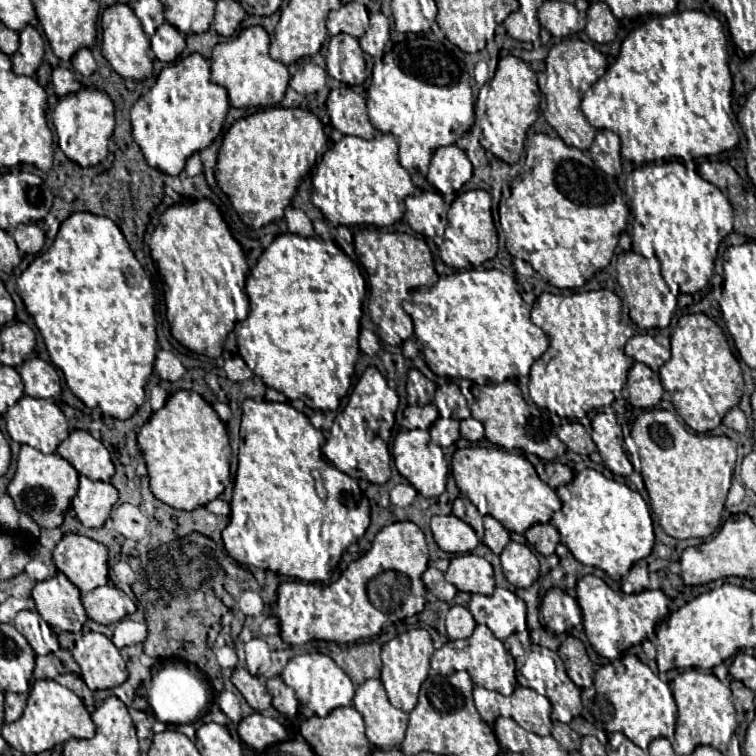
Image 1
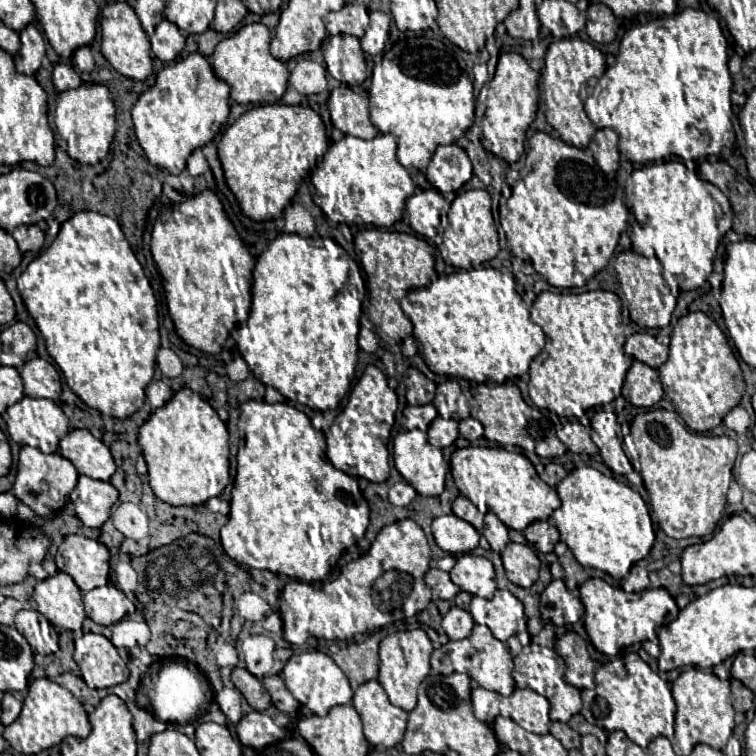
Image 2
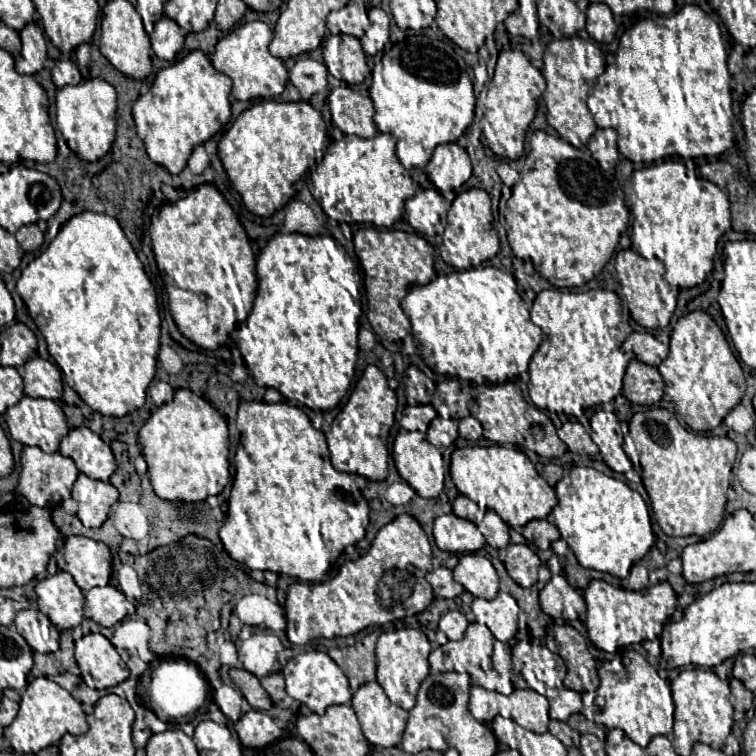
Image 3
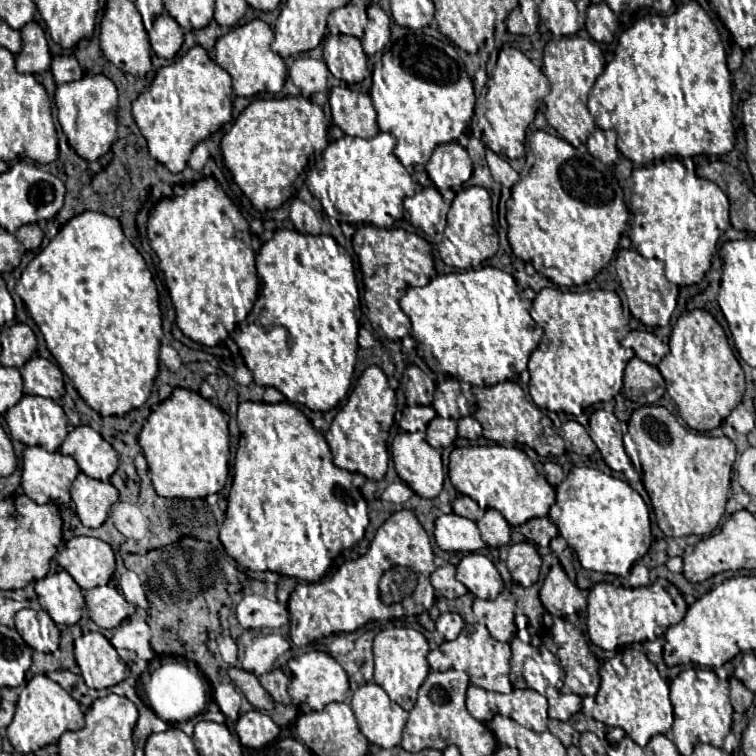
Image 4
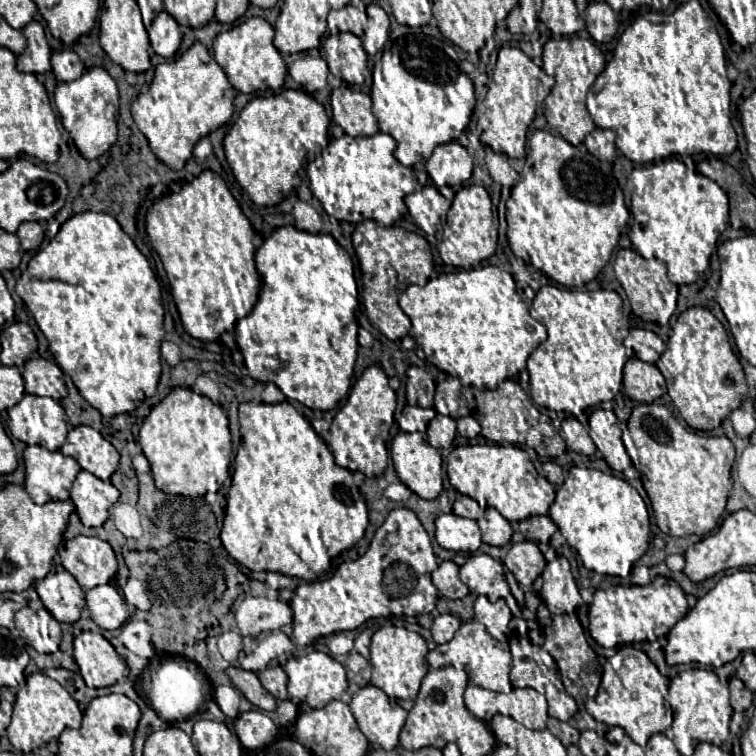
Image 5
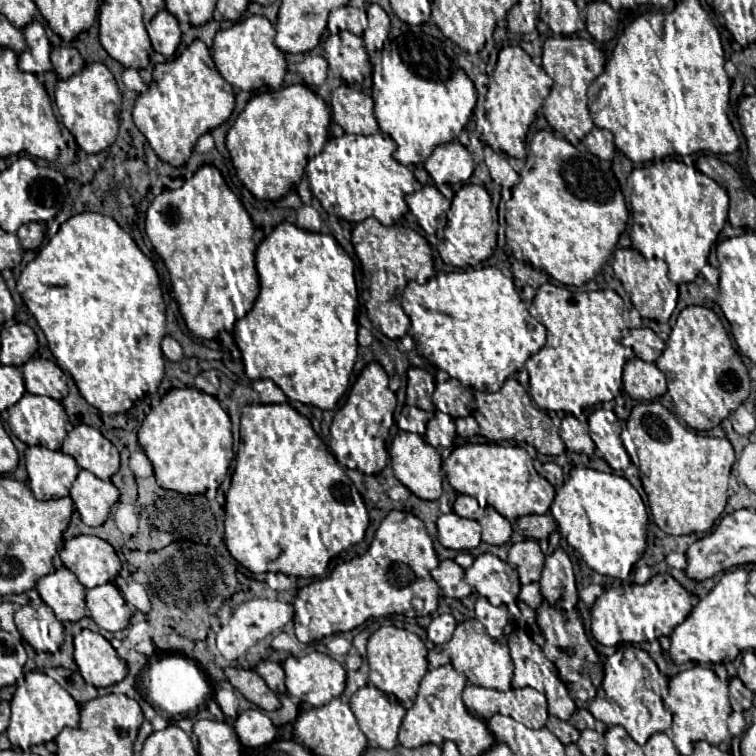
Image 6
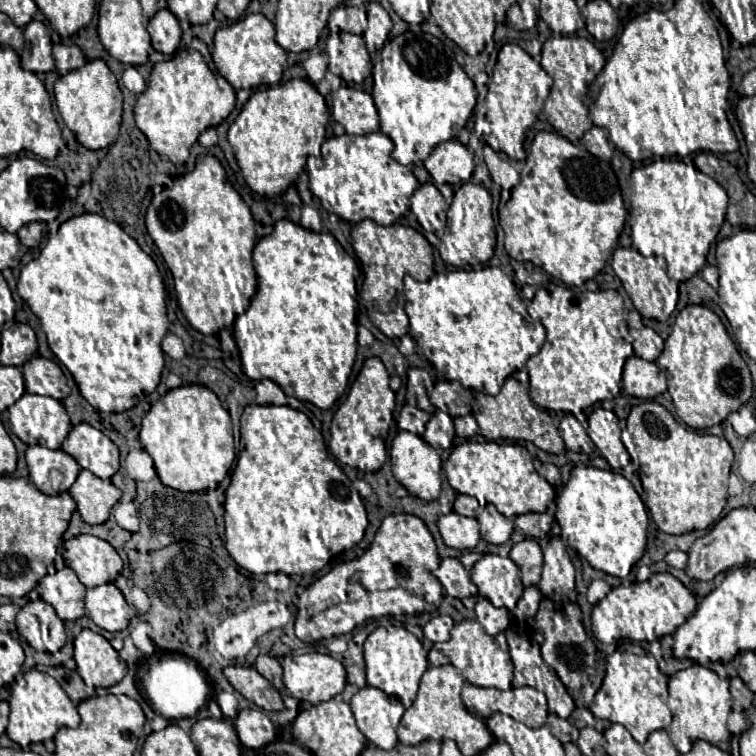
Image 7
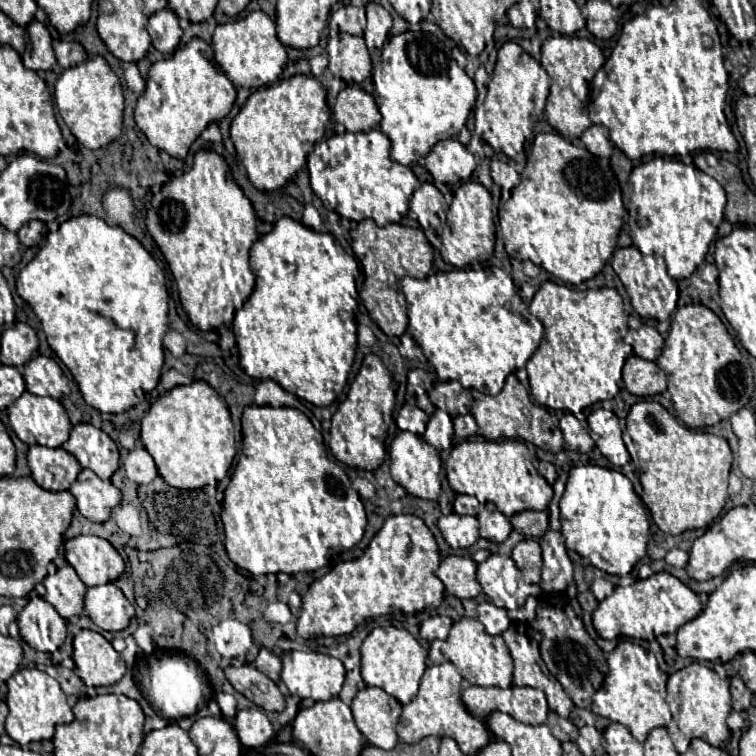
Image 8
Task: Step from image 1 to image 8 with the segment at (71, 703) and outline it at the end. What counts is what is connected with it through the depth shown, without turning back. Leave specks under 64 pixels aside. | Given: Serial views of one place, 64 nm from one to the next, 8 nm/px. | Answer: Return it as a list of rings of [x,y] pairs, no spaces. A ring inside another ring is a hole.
[[[22,668],[6,684],[8,684],[6,704],[10,710],[6,716],[6,734],[20,746],[52,738],[54,728],[58,724],[70,724],[74,720],[72,708],[66,702],[66,694],[62,692],[60,684],[46,672],[38,668]]]

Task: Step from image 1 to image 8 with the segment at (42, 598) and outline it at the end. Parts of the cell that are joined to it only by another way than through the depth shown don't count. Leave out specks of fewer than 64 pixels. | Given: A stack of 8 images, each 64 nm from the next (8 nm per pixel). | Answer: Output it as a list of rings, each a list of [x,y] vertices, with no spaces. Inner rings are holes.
[[[70,564],[60,568],[56,574],[46,576],[44,586],[46,586],[46,600],[56,608],[56,612],[62,618],[68,620],[72,616],[82,614],[86,586]]]

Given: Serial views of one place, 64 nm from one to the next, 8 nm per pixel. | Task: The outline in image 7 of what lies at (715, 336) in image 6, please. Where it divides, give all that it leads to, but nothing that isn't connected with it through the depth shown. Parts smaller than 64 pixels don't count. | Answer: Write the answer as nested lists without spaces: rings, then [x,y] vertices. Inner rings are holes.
[[[692,304],[678,312],[656,364],[668,378],[668,392],[677,417],[690,428],[706,430],[720,424],[752,396],[748,364],[728,336],[722,320],[706,306]]]

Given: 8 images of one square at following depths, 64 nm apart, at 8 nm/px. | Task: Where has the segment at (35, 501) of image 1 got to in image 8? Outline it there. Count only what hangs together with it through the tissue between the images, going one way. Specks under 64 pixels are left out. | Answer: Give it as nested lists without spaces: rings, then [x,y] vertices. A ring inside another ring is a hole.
[[[30,446],[28,450],[28,466],[32,470],[32,478],[44,490],[68,490],[68,486],[76,480],[82,466],[78,460],[62,448],[46,448],[46,446]]]

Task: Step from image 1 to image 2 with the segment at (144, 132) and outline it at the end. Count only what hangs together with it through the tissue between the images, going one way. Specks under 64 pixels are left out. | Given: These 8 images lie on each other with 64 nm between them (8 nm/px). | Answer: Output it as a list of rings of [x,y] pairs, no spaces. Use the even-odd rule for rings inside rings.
[[[190,54],[182,62],[158,72],[156,84],[148,88],[132,108],[134,132],[148,160],[180,174],[194,148],[208,144],[226,124],[230,112],[230,86],[220,80],[202,54]]]

